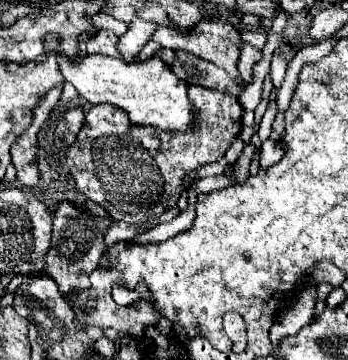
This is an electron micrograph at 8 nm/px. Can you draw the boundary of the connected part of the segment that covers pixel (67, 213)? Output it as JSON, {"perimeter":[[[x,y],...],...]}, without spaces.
{"perimeter":[[[62,201],[54,211],[52,227],[52,245],[46,257],[46,275],[50,275],[62,295],[68,295],[72,289],[86,289],[90,285],[88,275],[98,267],[104,255],[104,233],[96,227],[96,217],[84,209],[78,209],[70,201]]]}

